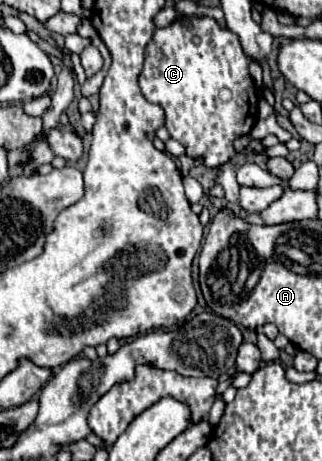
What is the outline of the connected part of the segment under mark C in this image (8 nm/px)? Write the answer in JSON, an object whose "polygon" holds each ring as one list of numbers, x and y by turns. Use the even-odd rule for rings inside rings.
{"polygon":[[210,16,182,18,166,28,158,28,146,46,138,84,148,102,162,106,164,126,170,138,178,140,190,158,202,158,208,168,220,168,228,162,236,154,234,140,246,136,258,118,258,90,248,72,248,58,242,52,240,40,232,30,224,30],[222,92,228,92,228,98,224,98]]}

